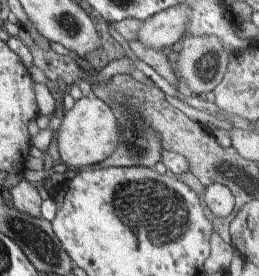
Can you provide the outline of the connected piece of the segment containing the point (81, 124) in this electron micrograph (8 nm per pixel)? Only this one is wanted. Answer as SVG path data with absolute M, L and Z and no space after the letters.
M89 95L82 97L74 103L74 107L64 111L64 118L58 127L58 143L59 153L61 155L60 162L66 163L70 169L79 169L80 167L102 163L104 159L108 159L120 137L118 137L118 121L114 111L99 97Z

